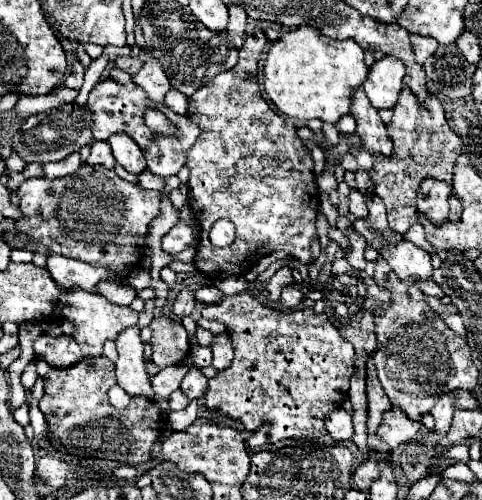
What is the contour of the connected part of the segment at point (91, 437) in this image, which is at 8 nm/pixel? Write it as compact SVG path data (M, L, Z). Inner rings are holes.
M106 356L82 358L70 368L52 368L46 376L44 398L40 410L48 422L48 438L60 452L80 458L104 458L128 464L142 464L152 460L150 450L160 438L160 406L154 400L132 398L126 410L108 406L108 388L116 384L114 374L92 376L92 372L114 372L116 366Z

